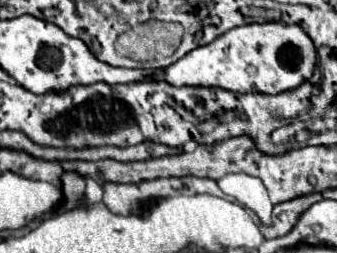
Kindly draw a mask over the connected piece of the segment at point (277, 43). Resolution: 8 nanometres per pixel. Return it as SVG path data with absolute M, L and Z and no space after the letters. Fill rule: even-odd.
M264 22L228 30L214 42L188 52L184 58L164 68L160 78L172 86L224 88L240 94L280 94L304 84L312 76L314 64L316 48L302 28L280 22Z

